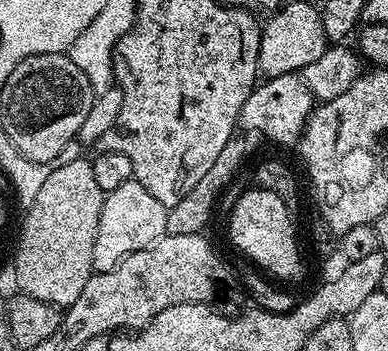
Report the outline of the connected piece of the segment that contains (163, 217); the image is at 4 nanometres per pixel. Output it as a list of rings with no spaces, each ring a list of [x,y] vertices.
[[[134,181],[106,192],[97,225],[97,241],[93,241],[92,272],[113,269],[125,261],[129,253],[137,253],[137,249],[149,249],[149,245],[167,234],[168,210],[168,207],[161,205],[161,201],[157,201],[157,197],[153,197],[153,193],[149,193],[149,189],[145,189],[145,185]]]

